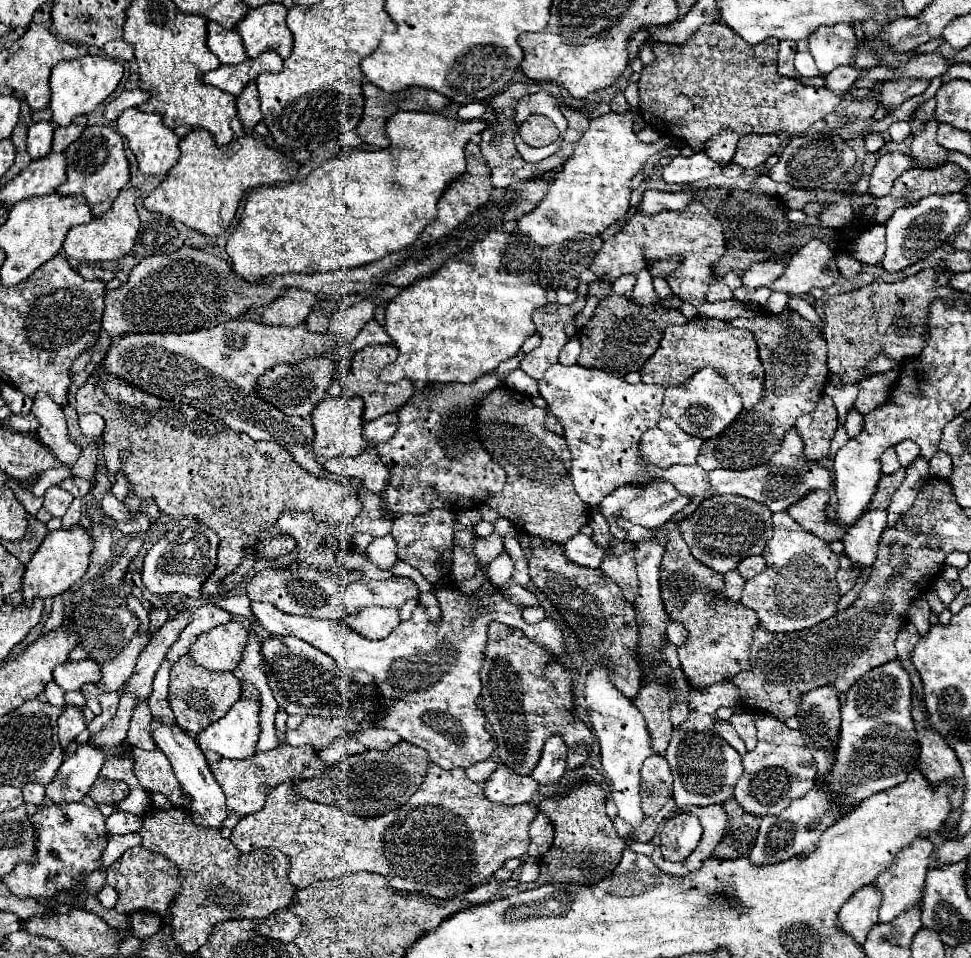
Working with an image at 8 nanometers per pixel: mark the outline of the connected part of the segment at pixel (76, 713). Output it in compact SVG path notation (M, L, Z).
M64 706L60 718L58 718L58 736L62 748L68 748L68 744L86 728L84 714L78 706Z

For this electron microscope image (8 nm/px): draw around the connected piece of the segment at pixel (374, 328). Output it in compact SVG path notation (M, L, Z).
M370 320L370 322L360 330L360 334L356 336L356 340L354 340L354 350L362 350L362 348L366 348L366 346L386 344L386 342L392 342L392 338L386 334L384 326L380 326L376 320Z

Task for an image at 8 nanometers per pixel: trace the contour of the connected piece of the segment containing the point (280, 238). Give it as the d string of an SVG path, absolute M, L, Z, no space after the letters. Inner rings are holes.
M398 112L386 124L388 138L392 138L390 148L354 150L352 154L324 162L304 180L286 186L254 188L246 198L240 224L226 242L226 254L234 272L248 282L258 282L268 274L356 268L414 244L422 230L436 218L436 202L442 192L456 176L464 174L464 146L484 128L484 120L456 120L432 112Z

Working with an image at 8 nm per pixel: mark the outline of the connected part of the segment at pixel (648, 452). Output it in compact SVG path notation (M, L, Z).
M662 418L640 440L640 454L656 466L696 464L698 450L704 440L686 434L670 418Z

